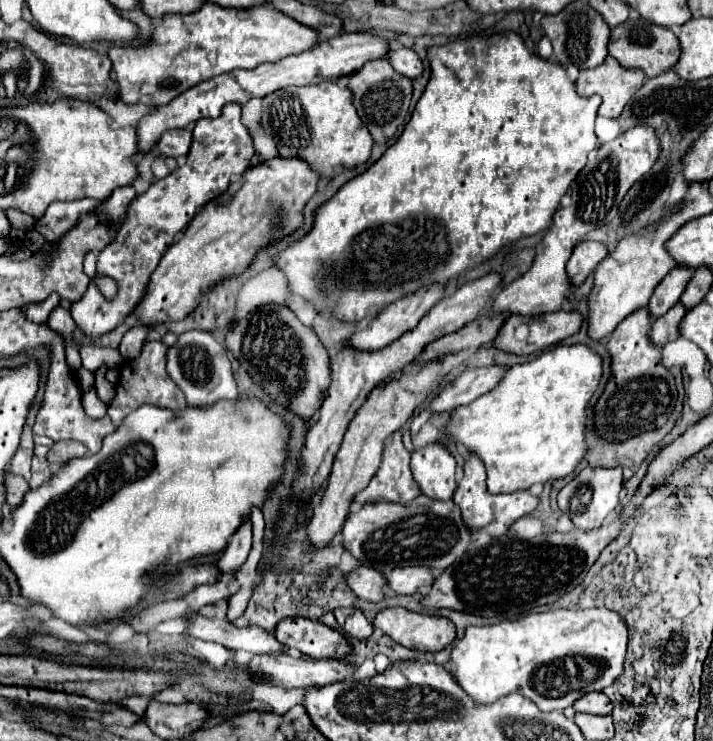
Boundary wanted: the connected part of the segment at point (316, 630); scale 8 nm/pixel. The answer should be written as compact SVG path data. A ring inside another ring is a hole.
M283 618L275 628L275 638L285 646L293 646L311 658L347 658L347 640L329 626L307 618Z

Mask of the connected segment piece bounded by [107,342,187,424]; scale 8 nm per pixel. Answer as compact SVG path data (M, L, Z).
M145 342L141 356L135 360L125 360L121 366L121 376L117 382L117 394L109 404L109 418L113 420L113 424L121 424L123 418L129 414L129 410L135 410L143 404L151 404L151 406L159 406L159 408L169 408L173 412L185 410L185 396L179 390L179 386L169 378L165 366L167 366L167 350L169 346L165 346L163 342Z

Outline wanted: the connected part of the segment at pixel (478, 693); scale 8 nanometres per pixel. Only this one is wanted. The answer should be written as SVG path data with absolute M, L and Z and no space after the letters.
M555 608L539 614L529 614L519 620L503 620L493 626L469 626L463 640L451 652L455 664L453 676L467 694L481 704L491 704L505 694L519 692L539 706L543 712L565 710L587 692L601 692L623 674L625 652L629 644L627 622L621 614L607 608Z

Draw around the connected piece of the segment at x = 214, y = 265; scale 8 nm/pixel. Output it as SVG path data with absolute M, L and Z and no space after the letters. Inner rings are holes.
M277 156L273 160L265 160L265 162L249 168L239 178L239 188L235 192L225 192L219 198L211 200L191 220L191 224L181 234L181 238L165 252L165 256L161 258L161 262L157 264L155 272L149 278L149 284L147 284L147 290L145 290L141 302L131 312L131 316L137 320L137 324L155 326L155 324L171 322L171 320L183 320L197 306L197 300L205 288L213 286L215 282L219 282L227 276L239 274L241 270L245 270L249 266L249 262L253 260L255 252L261 246L281 240L281 238L289 236L293 230L297 230L303 222L301 210L303 210L305 202L317 190L319 180L321 180L319 174L315 174L315 170L311 170L311 166L307 166L307 162L303 162L303 158Z

